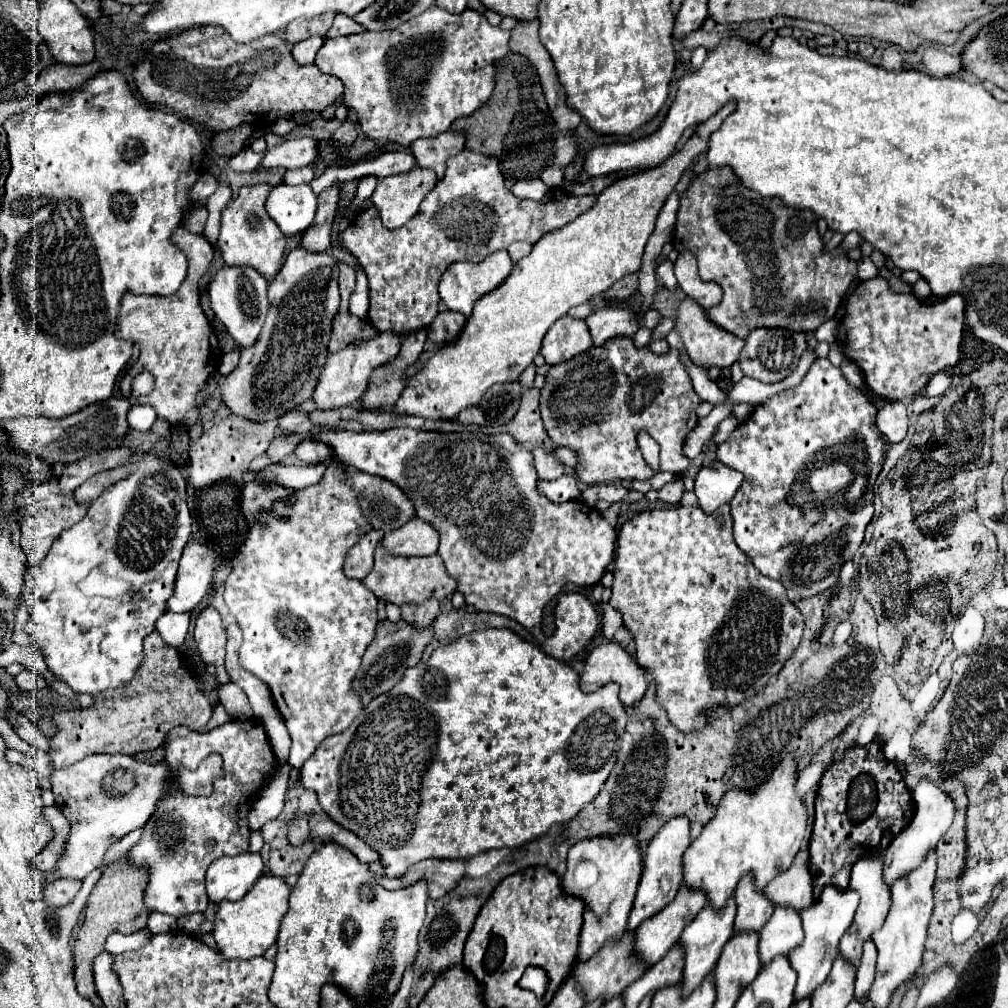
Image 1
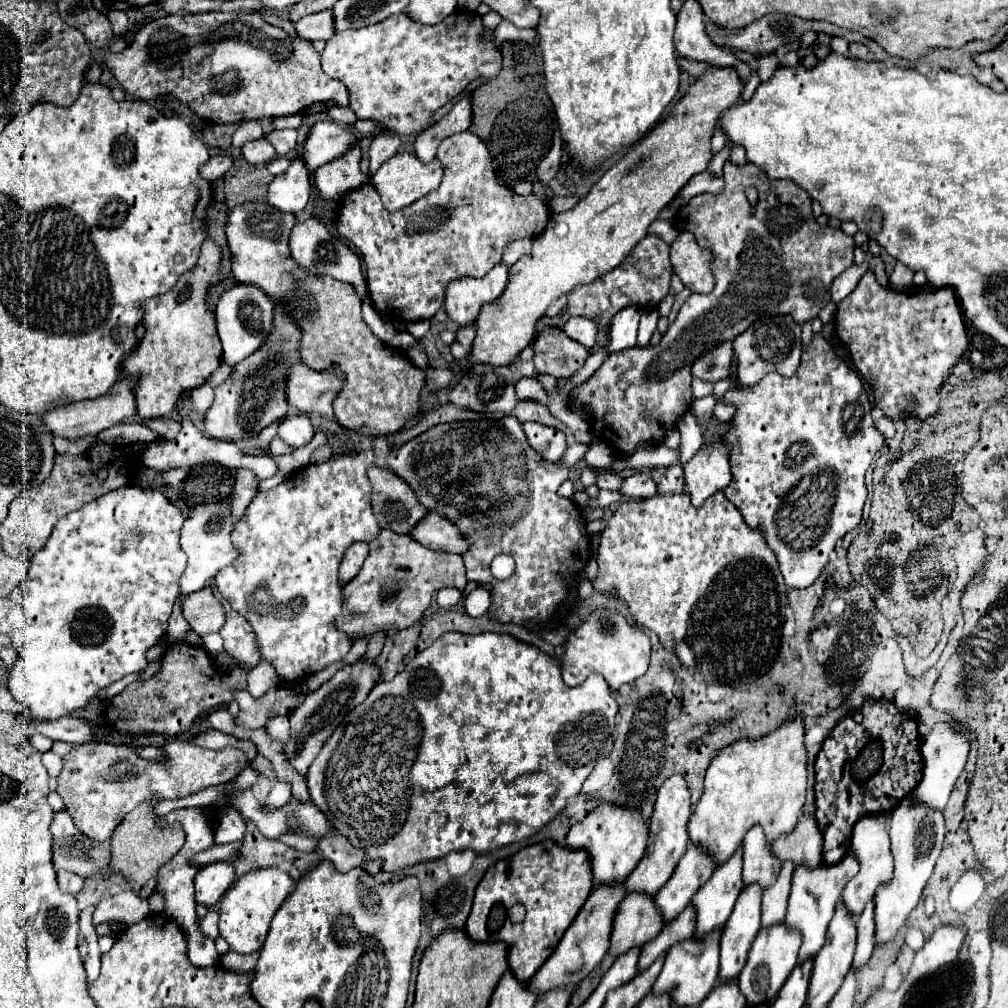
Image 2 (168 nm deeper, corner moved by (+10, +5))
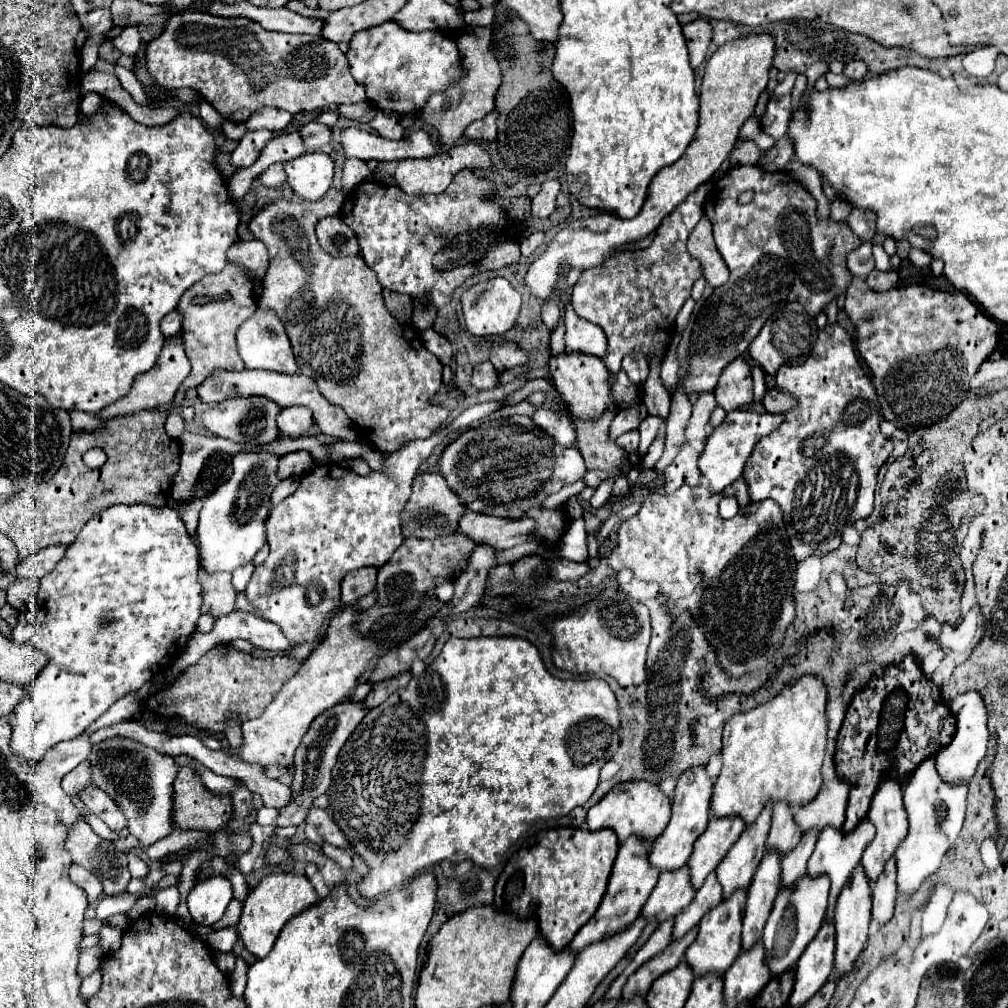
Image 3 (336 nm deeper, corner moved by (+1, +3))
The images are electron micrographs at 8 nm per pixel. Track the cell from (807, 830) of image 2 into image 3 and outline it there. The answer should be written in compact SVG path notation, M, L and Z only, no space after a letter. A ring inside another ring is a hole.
M833 777L817 793L817 799L813 799L813 803L805 803L805 807L793 807L793 815L803 831L811 827L823 829L825 825L841 829L841 825L845 823L847 801L849 801L849 783L845 783L845 779Z

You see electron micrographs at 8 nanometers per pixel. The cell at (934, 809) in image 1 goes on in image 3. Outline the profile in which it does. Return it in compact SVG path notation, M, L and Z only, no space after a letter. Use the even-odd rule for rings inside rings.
M965 691L951 701L951 711L957 719L957 731L955 731L951 743L945 745L943 751L937 751L937 771L947 783L961 783L961 781L969 781L973 777L977 763L987 753L987 741L989 741L987 707L985 707L979 691Z

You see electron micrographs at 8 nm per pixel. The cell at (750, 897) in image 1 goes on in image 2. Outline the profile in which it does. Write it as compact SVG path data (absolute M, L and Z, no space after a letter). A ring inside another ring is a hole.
M760 827L750 829L746 833L742 851L744 851L744 855L742 855L744 887L758 885L760 889L768 889L768 885L772 885L772 881L776 881L776 877L780 873L780 861L776 861L776 857L772 857L772 849L770 849L770 845L766 845L764 833Z

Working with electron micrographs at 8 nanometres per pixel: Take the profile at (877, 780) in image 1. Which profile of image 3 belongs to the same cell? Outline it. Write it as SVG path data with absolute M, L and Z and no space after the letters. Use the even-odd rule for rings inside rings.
M907 655L899 665L883 667L883 677L873 675L871 681L853 695L837 737L837 777L849 781L853 787L843 831L855 827L855 817L857 823L867 817L883 775L905 779L923 759L949 745L953 731L955 723L953 715L949 715L949 705L943 701L941 689L923 675L915 655Z

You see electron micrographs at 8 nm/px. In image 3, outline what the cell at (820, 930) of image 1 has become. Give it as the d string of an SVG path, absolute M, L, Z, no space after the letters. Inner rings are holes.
M865 817L851 833L845 833L845 831L837 831L835 827L825 827L825 831L819 833L819 839L817 839L817 845L815 845L815 851L809 859L809 867L807 867L807 873L811 877L817 877L817 875L829 875L831 879L831 893L829 893L829 911L827 911L827 921L833 921L833 909L835 909L835 901L837 901L837 895L841 893L841 889L845 887L845 883L849 881L853 869L857 863L861 863L861 857L863 857L863 851L867 847L867 843L873 839L873 833L875 833L875 827L873 823L869 823L869 819Z

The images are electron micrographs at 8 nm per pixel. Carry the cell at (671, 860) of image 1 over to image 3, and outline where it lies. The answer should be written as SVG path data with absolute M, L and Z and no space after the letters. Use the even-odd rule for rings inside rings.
M705 765L691 767L691 769L681 773L681 777L677 781L677 787L675 787L675 795L673 795L671 821L665 827L665 831L651 845L649 861L653 863L653 867L657 867L659 871L675 871L675 869L683 867L689 861L689 855L693 851L693 843L705 831L707 821L709 821L711 793L713 793L713 781L707 773Z

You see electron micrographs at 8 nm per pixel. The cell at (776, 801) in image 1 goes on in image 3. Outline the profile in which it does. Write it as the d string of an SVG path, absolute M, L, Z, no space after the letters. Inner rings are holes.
M803 673L767 703L733 715L723 731L723 767L713 787L713 815L737 815L749 825L769 801L787 799L791 805L803 805L815 799L823 783L821 767L827 753L825 707L823 679Z

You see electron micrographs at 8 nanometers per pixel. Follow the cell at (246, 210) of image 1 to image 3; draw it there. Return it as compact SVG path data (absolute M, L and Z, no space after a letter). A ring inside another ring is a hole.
M333 187L313 203L275 201L269 207L263 207L263 213L251 221L249 229L267 245L271 257L259 305L275 311L283 321L299 371L317 383L321 395L329 403L345 409L367 443L375 445L381 453L393 453L397 447L403 447L403 443L427 439L447 421L449 409L429 403L429 397L433 397L443 383L443 365L423 347L415 329L409 327L409 339L405 337L403 325L397 323L383 303L383 287L379 285L375 271L369 269L361 255L333 257L321 251L315 225L325 215L339 215L343 199L345 193Z

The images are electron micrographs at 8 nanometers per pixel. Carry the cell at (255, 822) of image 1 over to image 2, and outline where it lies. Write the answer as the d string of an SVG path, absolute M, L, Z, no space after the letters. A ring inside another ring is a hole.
M234 807L222 809L218 819L218 829L216 829L216 843L224 845L224 843L240 841L244 833L246 833L246 819L242 817L242 813Z

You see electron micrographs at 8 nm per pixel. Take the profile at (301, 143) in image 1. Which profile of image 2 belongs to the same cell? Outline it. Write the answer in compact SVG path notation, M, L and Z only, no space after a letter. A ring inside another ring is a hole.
M318 121L310 127L308 137L296 157L306 163L308 171L316 171L320 165L340 157L348 147L356 143L356 139L356 135L334 121Z

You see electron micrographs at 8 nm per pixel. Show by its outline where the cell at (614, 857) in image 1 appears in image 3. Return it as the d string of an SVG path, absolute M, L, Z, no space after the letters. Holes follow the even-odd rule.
M623 781L615 785L597 805L593 805L587 813L587 829L613 829L623 843L629 835L639 835L645 841L653 843L669 823L671 815L671 799L653 783L649 781Z

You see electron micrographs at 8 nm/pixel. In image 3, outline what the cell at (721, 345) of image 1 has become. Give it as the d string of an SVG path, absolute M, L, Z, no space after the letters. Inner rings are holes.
M741 357L729 363L723 369L713 393L717 397L719 407L727 413L741 407L749 407L753 403L753 379L749 375L749 365Z

